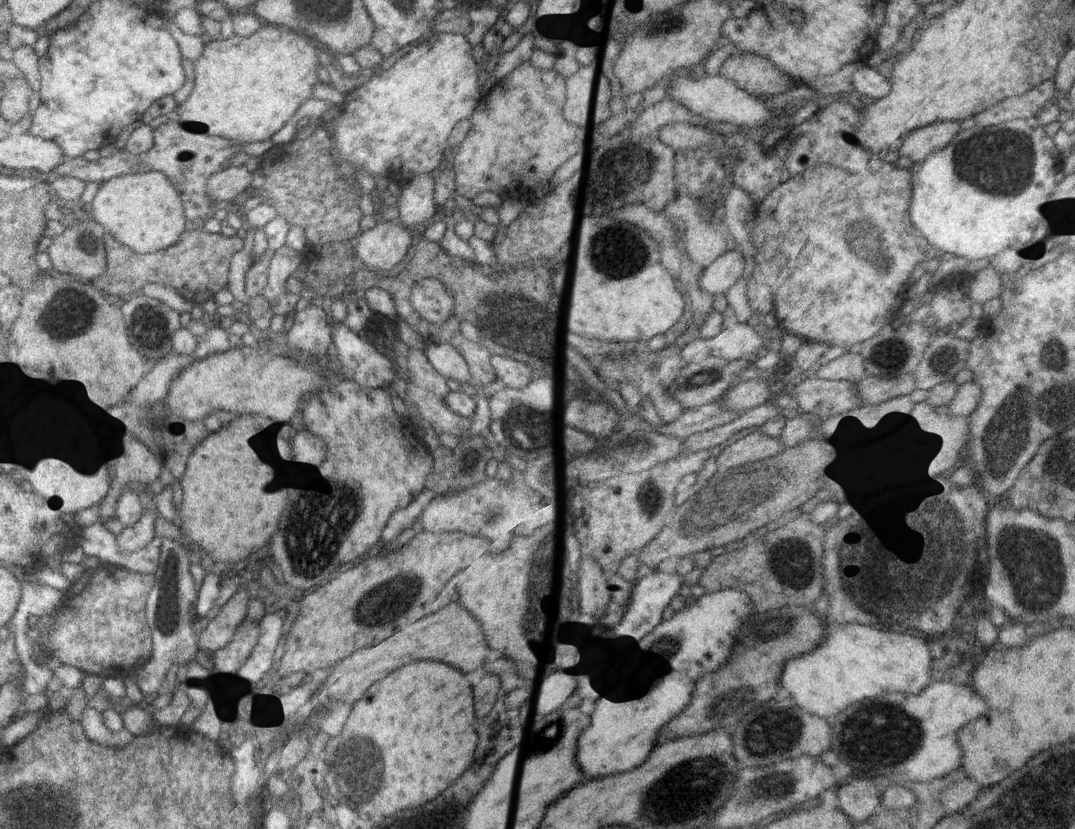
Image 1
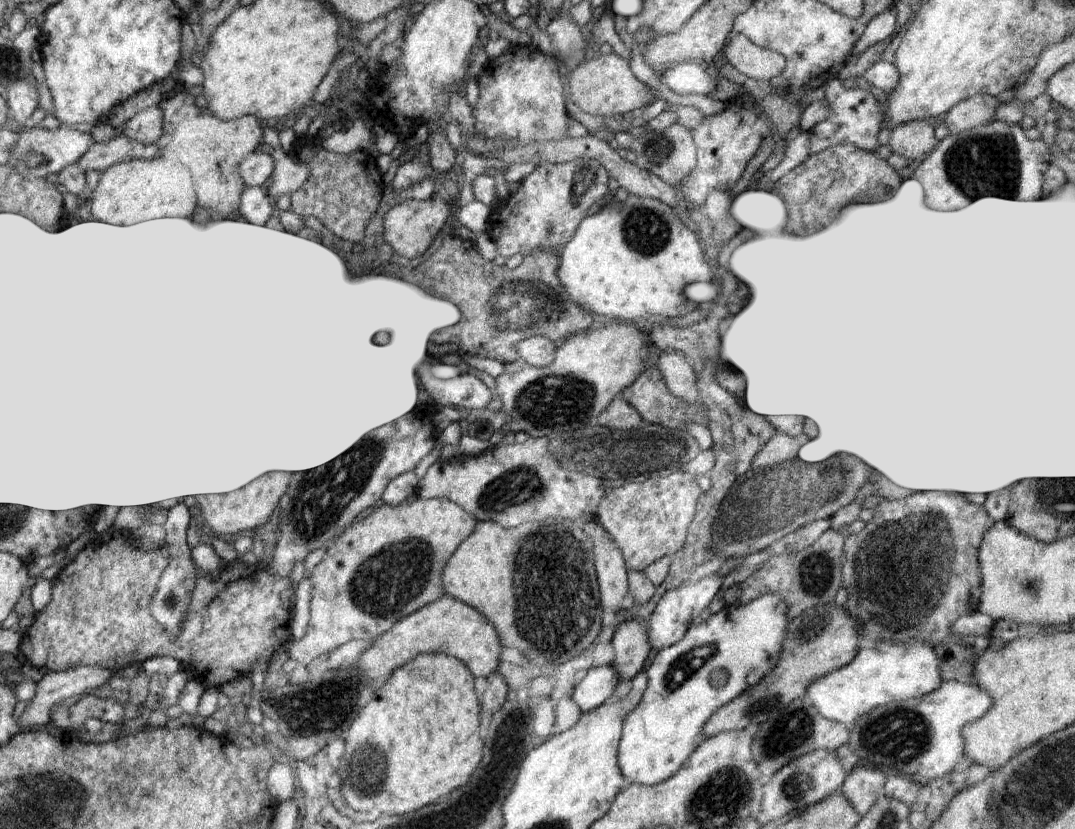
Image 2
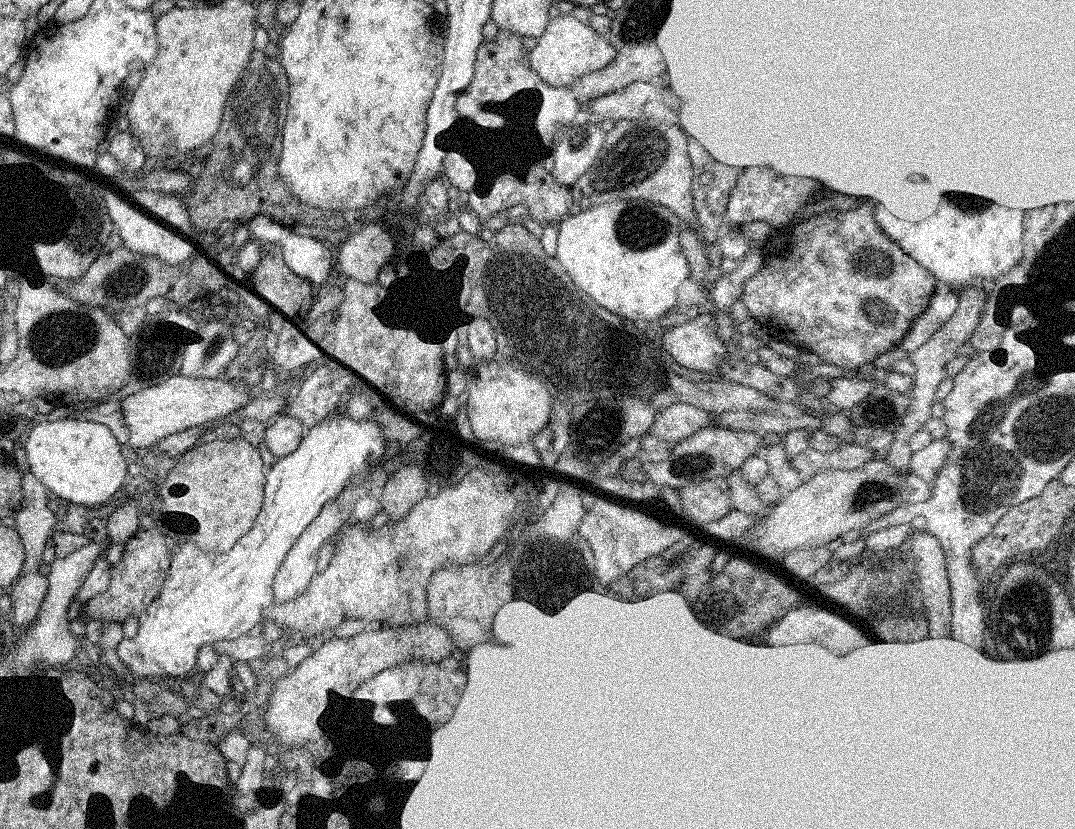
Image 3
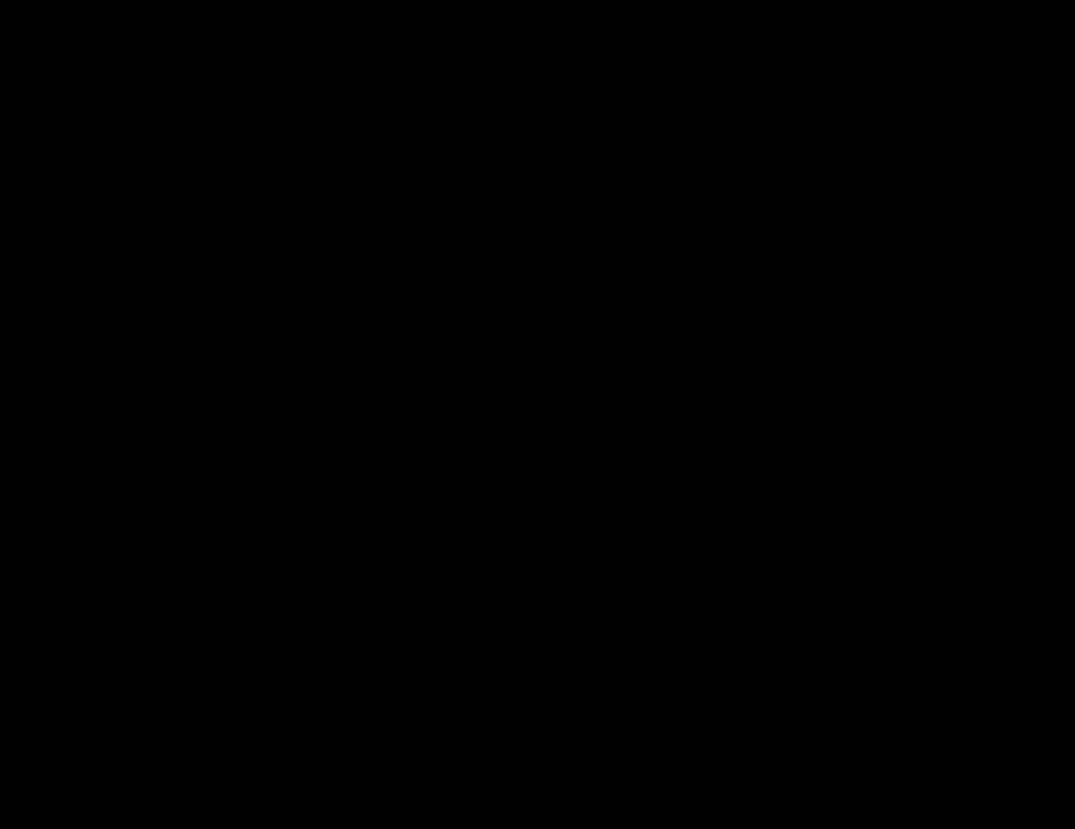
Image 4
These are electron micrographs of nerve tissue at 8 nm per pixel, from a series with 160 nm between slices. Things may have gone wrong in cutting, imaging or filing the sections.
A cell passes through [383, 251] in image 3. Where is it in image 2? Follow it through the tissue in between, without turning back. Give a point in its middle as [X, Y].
[410, 227]

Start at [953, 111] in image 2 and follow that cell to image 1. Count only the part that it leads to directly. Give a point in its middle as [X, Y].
[1017, 107]

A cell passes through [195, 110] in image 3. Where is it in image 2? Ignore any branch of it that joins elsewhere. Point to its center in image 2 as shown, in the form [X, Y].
[266, 60]

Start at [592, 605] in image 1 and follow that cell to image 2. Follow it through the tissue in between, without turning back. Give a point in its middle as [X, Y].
[612, 573]

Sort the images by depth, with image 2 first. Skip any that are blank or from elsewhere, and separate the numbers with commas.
2, 1, 3

